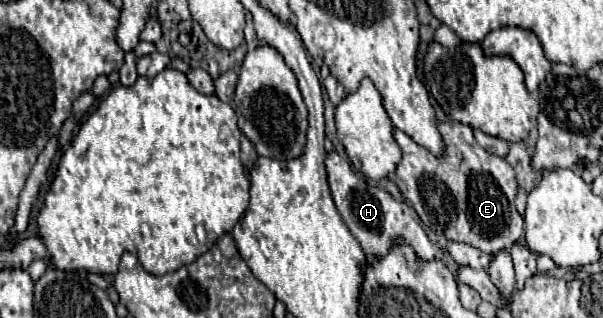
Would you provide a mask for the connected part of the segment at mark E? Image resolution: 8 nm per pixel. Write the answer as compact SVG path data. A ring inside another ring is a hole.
M442 122L440 134L444 140L444 154L434 156L430 150L418 146L414 140L410 140L402 130L394 130L394 140L398 142L402 150L402 160L396 166L396 186L400 188L402 196L412 204L420 220L432 230L432 232L444 232L448 240L470 244L482 252L498 254L502 250L508 250L514 242L520 240L524 230L524 220L520 212L514 206L516 198L516 172L514 168L500 156L488 154L474 138L474 132L466 124L448 124Z

